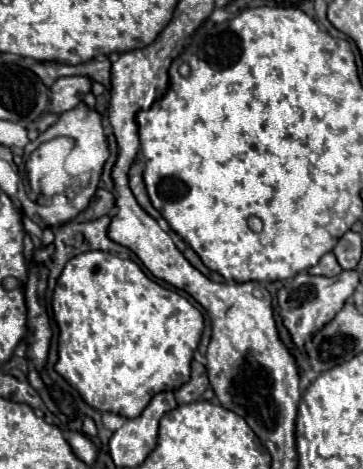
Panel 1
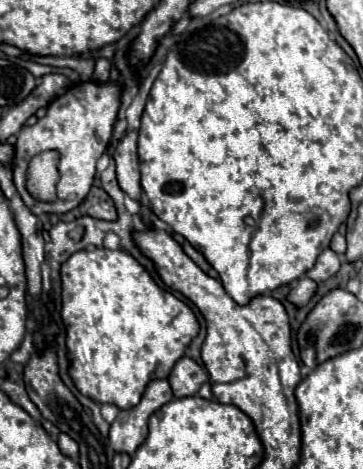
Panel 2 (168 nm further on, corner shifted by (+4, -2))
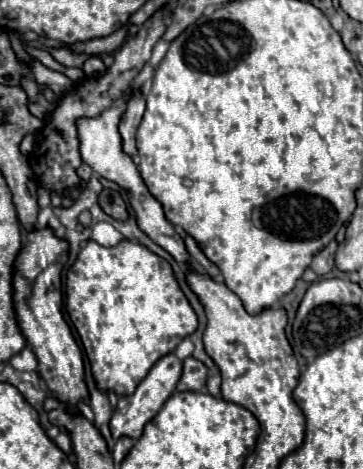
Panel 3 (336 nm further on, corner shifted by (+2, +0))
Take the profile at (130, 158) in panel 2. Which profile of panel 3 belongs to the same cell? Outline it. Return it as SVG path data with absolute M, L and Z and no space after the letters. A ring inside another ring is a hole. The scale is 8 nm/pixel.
M137 93L129 105L127 105L127 111L119 123L119 133L121 133L121 141L123 141L123 151L129 155L129 157L137 157L137 147L135 147L135 133L137 133L137 127L141 123L141 117L143 117L143 111L145 111L145 97L141 93Z

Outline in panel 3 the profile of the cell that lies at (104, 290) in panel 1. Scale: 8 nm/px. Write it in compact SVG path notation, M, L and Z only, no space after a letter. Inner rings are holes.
M123 239L115 247L103 247L95 241L87 241L79 251L77 261L67 271L65 295L67 315L79 333L97 389L115 391L119 397L133 393L135 385L139 385L147 375L147 369L151 369L159 357L173 353L175 347L197 329L197 315L179 289L171 265L137 241Z

